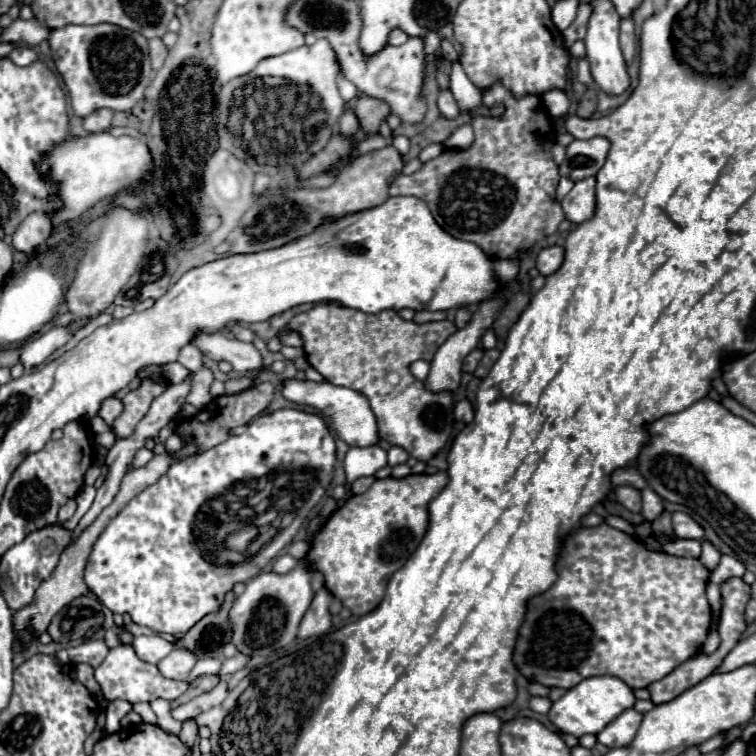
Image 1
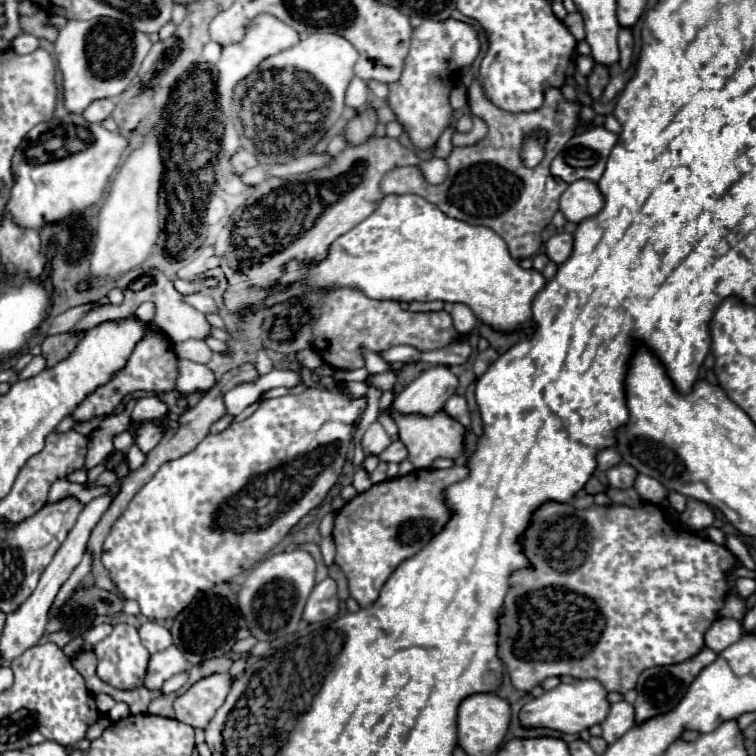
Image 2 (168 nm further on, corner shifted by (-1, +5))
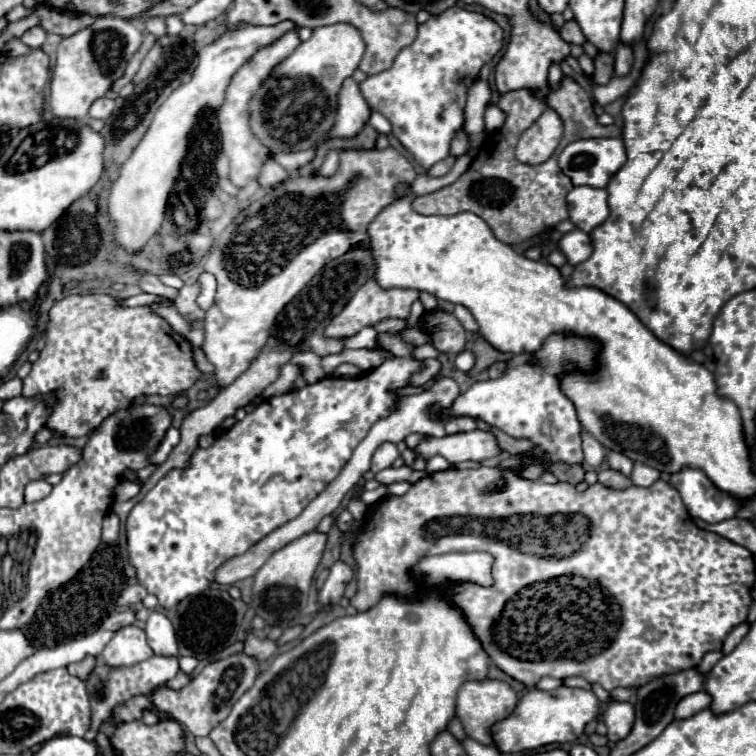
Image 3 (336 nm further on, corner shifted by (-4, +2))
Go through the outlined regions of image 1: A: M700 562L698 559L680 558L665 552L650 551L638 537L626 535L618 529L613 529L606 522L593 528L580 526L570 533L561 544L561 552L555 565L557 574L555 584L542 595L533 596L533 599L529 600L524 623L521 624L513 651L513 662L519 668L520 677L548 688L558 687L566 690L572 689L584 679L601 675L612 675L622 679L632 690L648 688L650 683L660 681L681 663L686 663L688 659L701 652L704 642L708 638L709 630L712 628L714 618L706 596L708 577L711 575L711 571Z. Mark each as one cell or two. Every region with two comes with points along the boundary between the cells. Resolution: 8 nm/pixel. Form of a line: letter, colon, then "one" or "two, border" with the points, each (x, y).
A: one

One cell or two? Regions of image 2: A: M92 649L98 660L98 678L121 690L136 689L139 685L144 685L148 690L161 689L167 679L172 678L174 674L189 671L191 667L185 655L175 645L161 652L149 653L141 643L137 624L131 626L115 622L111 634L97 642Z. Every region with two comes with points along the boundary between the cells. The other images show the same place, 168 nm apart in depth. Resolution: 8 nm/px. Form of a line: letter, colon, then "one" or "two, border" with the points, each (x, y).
A: two, border (150, 653), (143, 677), (144, 684)

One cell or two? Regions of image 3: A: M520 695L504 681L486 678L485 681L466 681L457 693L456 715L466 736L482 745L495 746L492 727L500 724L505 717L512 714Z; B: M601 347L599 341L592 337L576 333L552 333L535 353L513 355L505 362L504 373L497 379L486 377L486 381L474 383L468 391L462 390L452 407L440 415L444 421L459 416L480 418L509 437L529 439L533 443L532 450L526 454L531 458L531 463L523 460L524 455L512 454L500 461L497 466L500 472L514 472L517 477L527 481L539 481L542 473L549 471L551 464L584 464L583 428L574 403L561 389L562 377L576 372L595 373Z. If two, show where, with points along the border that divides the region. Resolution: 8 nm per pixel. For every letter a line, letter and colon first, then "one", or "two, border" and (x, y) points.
A: one
B: one

